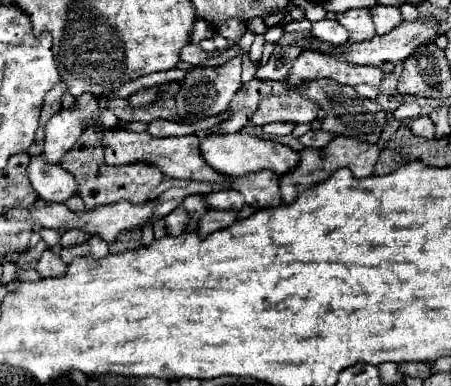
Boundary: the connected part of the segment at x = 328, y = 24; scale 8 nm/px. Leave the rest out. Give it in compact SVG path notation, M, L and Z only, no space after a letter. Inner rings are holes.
M320 20L312 24L312 34L322 40L332 40L334 44L344 44L348 40L348 30L342 28L336 20Z

